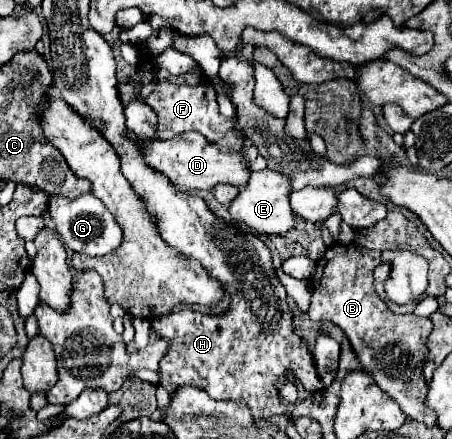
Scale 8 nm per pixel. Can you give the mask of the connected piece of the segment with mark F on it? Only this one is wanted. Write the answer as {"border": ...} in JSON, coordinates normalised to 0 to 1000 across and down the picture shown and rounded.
{"border":[[[352,185],[347,198],[334,207],[334,216],[321,226],[321,235],[347,257],[352,280],[343,308],[352,317],[383,317],[405,298],[436,298],[445,303],[462,323],[471,326],[498,312],[507,298],[515,298],[520,280],[498,271],[485,257],[476,203],[462,189],[440,189],[440,194],[414,194],[414,189],[374,189],[374,185]]]}

